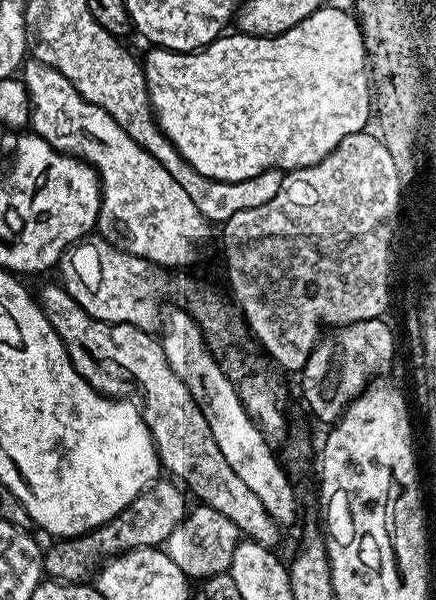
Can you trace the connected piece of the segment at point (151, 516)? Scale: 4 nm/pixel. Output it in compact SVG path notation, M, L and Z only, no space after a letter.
M158 480L147 486L141 494L134 497L130 506L125 506L115 518L99 526L97 530L79 534L77 538L51 541L51 546L45 547L42 556L43 575L55 582L86 584L95 577L96 571L103 562L115 558L117 554L123 554L136 548L161 547L188 513L187 495L183 487L174 480L162 481Z

